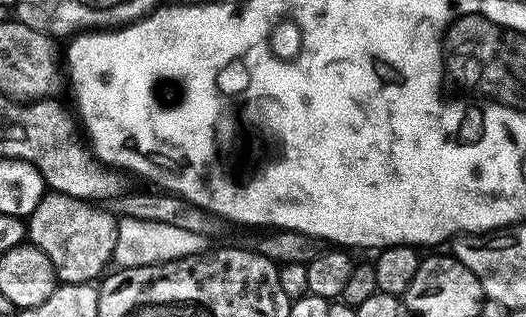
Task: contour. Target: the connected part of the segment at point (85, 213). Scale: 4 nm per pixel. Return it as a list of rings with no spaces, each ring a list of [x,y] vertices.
[[[47,191],[26,222],[25,229],[29,234],[30,244],[49,255],[55,268],[55,276],[62,284],[85,285],[94,282],[104,276],[108,268],[106,265],[112,264],[119,221],[110,208],[103,208],[107,207],[100,207],[65,193]]]

